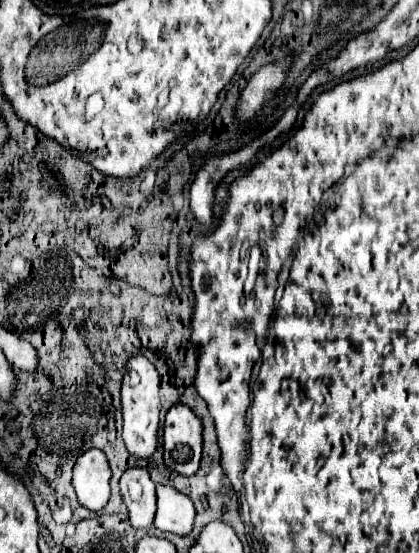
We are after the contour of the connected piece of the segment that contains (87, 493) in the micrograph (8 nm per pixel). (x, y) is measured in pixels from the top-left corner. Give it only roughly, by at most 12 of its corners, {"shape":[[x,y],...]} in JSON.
{"shape":[[90,448],[74,464],[72,486],[88,510],[110,498],[110,466]]}

